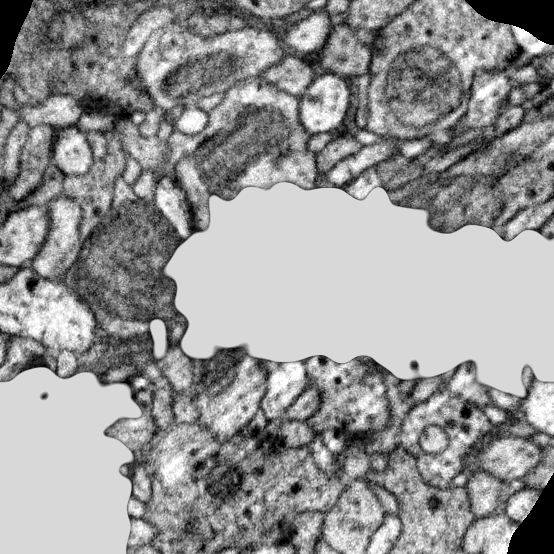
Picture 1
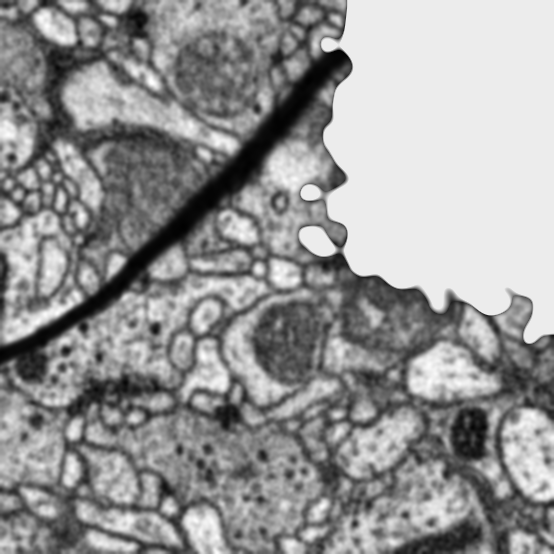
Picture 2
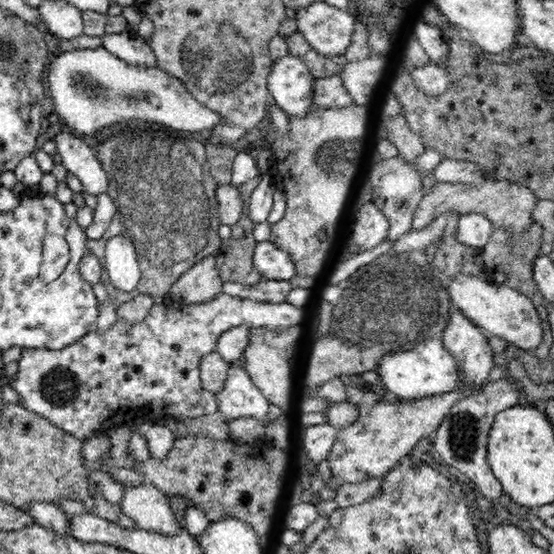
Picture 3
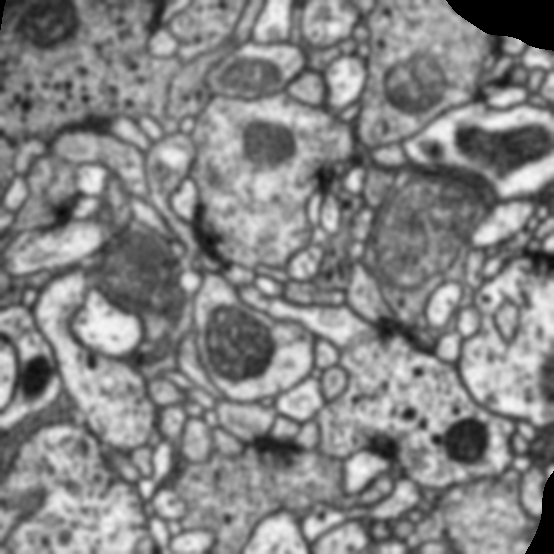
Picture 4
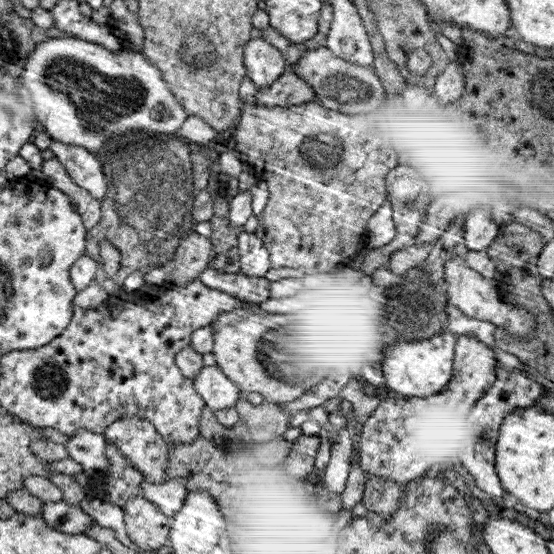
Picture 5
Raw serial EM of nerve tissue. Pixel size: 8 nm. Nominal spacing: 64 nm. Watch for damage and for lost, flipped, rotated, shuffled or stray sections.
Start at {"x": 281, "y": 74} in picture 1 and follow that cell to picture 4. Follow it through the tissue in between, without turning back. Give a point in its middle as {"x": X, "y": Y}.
{"x": 309, "y": 88}

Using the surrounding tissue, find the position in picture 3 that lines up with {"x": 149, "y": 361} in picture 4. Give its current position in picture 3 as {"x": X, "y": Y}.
{"x": 353, "y": 385}

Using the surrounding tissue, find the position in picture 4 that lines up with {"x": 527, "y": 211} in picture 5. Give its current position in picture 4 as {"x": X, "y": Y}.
{"x": 54, "y": 144}

